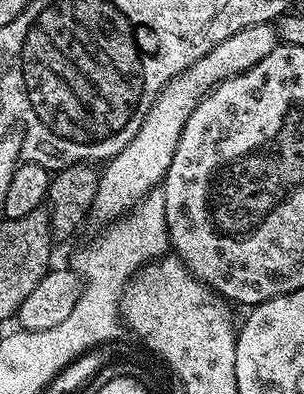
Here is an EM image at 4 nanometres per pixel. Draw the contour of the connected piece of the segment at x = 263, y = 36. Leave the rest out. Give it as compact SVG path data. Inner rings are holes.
M256 23L252 27L244 27L244 31L236 31L236 35L228 35L224 43L216 43L208 55L196 59L192 67L171 79L160 91L156 103L152 103L148 109L148 115L144 117L144 123L140 125L140 131L136 131L132 143L128 143L124 151L105 162L98 178L93 220L102 221L101 223L116 221L150 192L159 188L166 180L168 167L172 167L172 155L176 155L180 135L192 111L196 111L198 104L210 94L215 85L256 67L256 63L260 63L264 55L272 55L279 44L278 30L273 24Z

